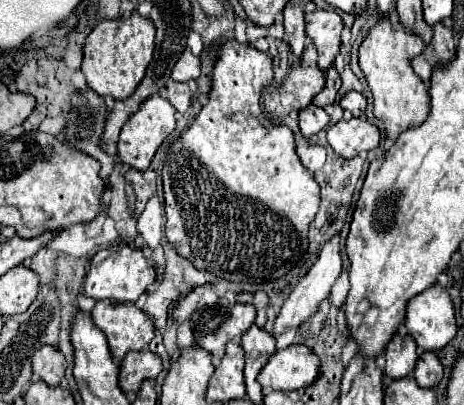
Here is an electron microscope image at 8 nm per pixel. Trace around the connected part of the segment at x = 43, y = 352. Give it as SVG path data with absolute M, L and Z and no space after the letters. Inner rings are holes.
M40 346L32 356L32 370L48 386L58 386L64 378L66 360L54 346Z

